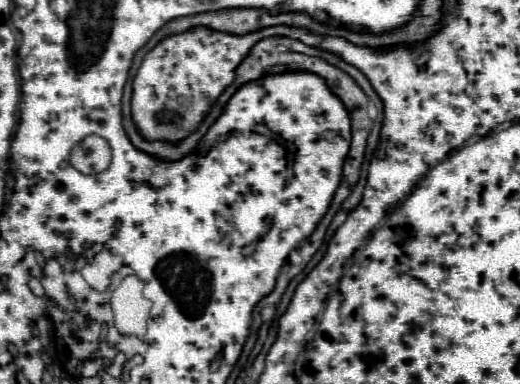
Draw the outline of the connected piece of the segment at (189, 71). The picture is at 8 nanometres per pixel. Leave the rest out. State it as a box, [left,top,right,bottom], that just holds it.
[131,25,325,143]

